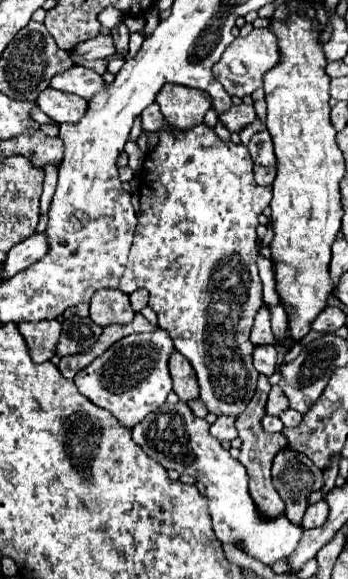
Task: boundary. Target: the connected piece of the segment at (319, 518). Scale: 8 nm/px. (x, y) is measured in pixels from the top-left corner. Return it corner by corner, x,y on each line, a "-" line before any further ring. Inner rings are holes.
319,501
315,505
309,505
305,515
303,515
303,529
313,529
313,527
321,527
329,517
329,509
325,501

